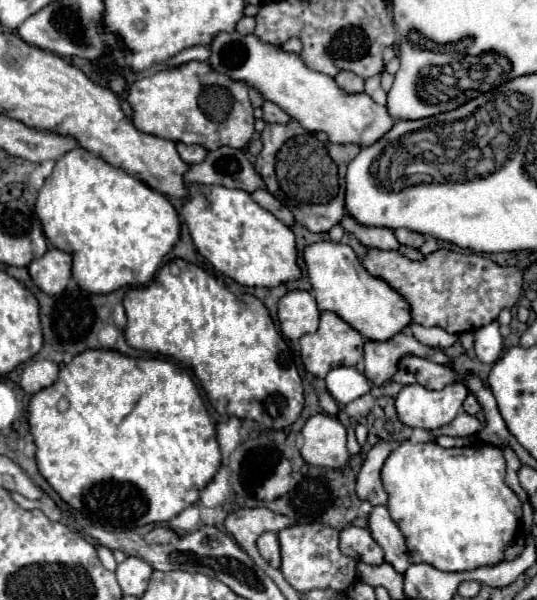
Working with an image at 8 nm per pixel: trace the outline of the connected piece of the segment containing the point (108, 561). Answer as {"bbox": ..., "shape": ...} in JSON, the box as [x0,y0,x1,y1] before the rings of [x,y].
{"bbox":[98,547,116,571],"shape":[[[98,547],[98,557],[102,561],[102,565],[108,569],[108,571],[114,571],[116,569],[116,561],[114,561],[114,555],[108,547]]]}

